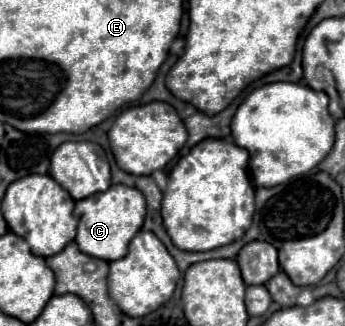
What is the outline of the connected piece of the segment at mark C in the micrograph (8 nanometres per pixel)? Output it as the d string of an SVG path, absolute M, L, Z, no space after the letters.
M111 185L103 193L95 193L93 197L77 201L73 215L79 217L79 227L77 227L77 237L75 237L79 249L103 261L115 261L115 259L125 257L129 241L135 237L135 233L143 225L145 197L135 187Z

